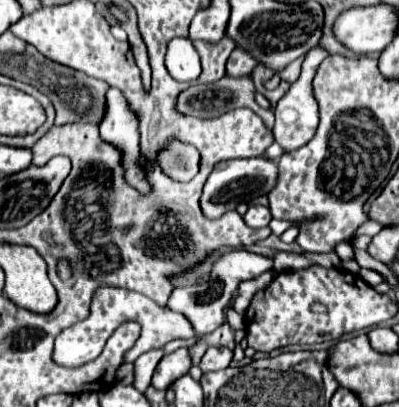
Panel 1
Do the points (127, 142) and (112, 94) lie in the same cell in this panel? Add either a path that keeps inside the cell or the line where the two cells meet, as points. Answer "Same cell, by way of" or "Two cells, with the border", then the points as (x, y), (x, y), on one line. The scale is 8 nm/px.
Same cell, by way of (118, 118)

